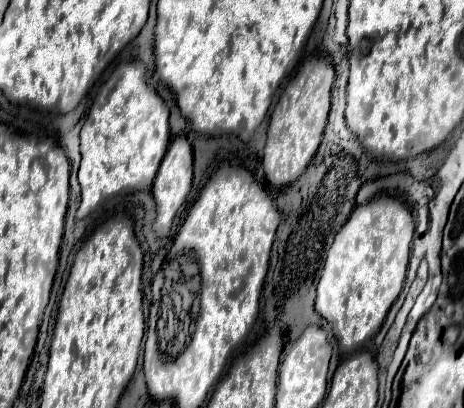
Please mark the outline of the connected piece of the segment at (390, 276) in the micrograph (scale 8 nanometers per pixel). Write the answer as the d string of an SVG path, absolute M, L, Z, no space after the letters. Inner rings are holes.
M379 195L355 207L351 219L335 235L317 283L315 311L331 323L339 347L351 349L377 335L405 283L413 231L415 221L411 211L399 199Z

